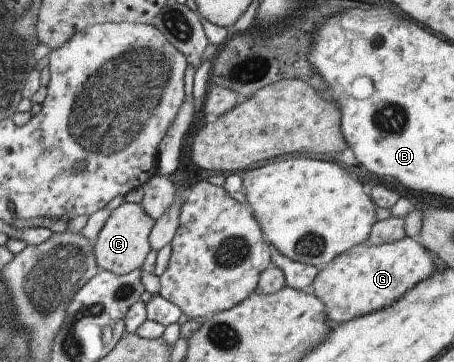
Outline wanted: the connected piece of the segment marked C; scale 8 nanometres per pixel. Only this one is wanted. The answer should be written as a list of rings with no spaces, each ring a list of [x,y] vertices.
[[[123,203],[111,210],[104,222],[93,246],[94,260],[99,270],[110,271],[117,275],[125,275],[140,269],[150,248],[148,237],[154,221],[140,208],[139,203]]]

